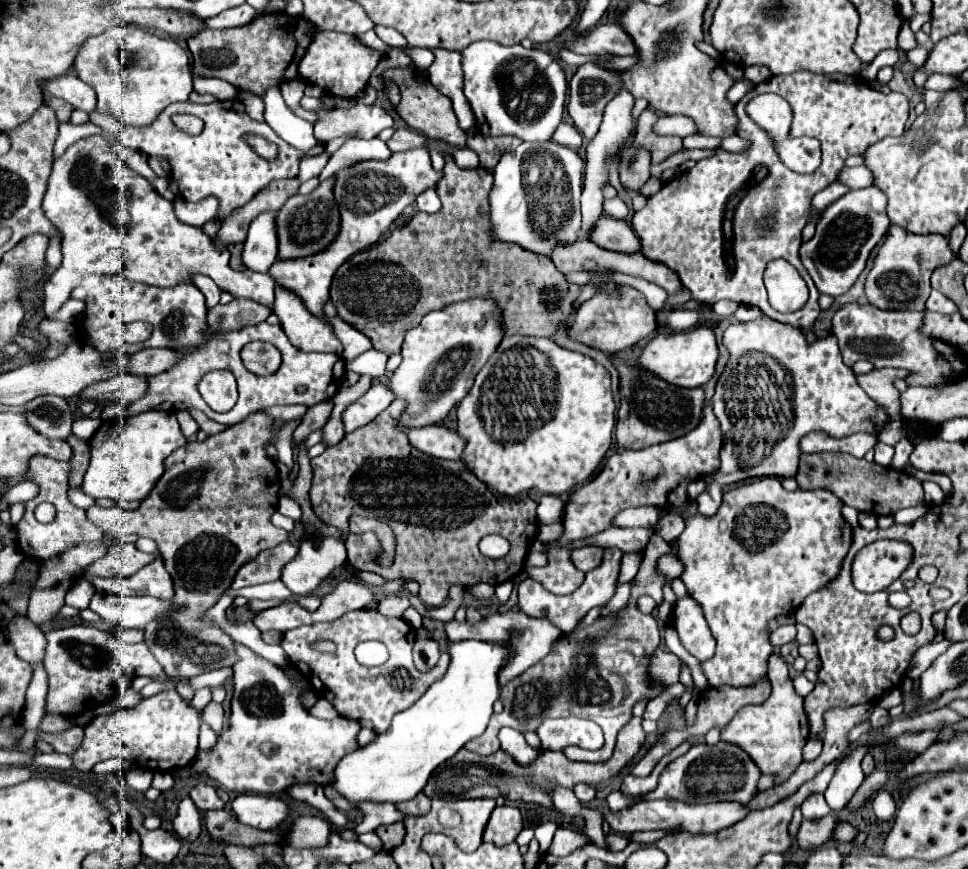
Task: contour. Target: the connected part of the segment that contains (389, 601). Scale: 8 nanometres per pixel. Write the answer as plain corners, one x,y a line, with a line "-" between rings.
393,595
393,598
381,599
377,610
386,617
402,617
405,609
410,606
406,595

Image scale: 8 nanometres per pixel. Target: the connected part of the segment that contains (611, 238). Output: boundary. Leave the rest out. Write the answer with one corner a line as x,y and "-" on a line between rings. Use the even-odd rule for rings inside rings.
601,215
593,223
587,237
599,247
609,251
623,251
623,253
639,251
639,239
635,237
633,229
625,221
619,221
607,215

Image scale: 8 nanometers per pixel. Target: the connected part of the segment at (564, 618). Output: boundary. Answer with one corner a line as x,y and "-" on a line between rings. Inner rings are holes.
605,547
601,565
595,567
595,569
591,569
591,571
585,575
583,585
581,585
575,593
565,595
565,597
553,595
551,591
543,589
543,585
537,583
535,579
527,578
527,581
523,581
517,588
519,609
521,609
523,613
531,615
531,617
547,617
549,621
555,621
555,625
559,625
559,629
561,629
563,633
569,633
569,631
573,631
573,627
585,617
587,611
591,611
593,607
603,607
603,605
615,595
621,559
623,559
623,551
621,551
621,549
617,549
617,547

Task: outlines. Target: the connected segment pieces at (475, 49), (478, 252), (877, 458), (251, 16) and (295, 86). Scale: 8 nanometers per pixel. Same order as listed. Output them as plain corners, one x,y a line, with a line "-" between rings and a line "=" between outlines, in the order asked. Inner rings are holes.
475,41
467,49
461,51
463,59
463,93
471,103
471,109
477,119
477,127
483,137
497,137
497,135
515,135
523,141
547,141
551,139
553,131
561,123
561,113
565,107
565,93
567,81
565,73
559,67
555,55
543,49
525,49
521,45
499,45
495,41
=
447,157
445,177
439,185
439,199
443,209
435,215
417,211
411,221
395,229
385,241
349,257
333,275
331,283
331,301
337,309
337,317
365,333
377,351
385,355
395,355
401,351
401,343
405,333
415,327
423,315
433,309
443,307
443,277
445,277
445,305
455,301
473,299
473,297
495,297
497,303
505,311
505,335
535,335
535,337
553,337
559,331
561,323
571,323
575,315
573,303
581,295
581,285
571,283
563,277
561,271
553,265
549,255
539,255
523,249
517,243
505,243
495,239
491,219
489,219
489,191
493,187
493,171
491,169
461,169
=
878,442
874,448
874,462
883,466
889,466
894,456
894,448
=
243,3
235,9
227,9
227,13
221,13
219,17
211,17
211,21
207,21
207,25
209,25
209,29
243,27
243,25
249,25
251,21
255,21
257,15
259,15
259,11
255,11
253,7
=
284,81
281,85
281,92
286,105
295,113
297,116
308,120
312,124
317,121
317,115
311,111
303,109
299,105
299,101
304,96
306,84
302,81

